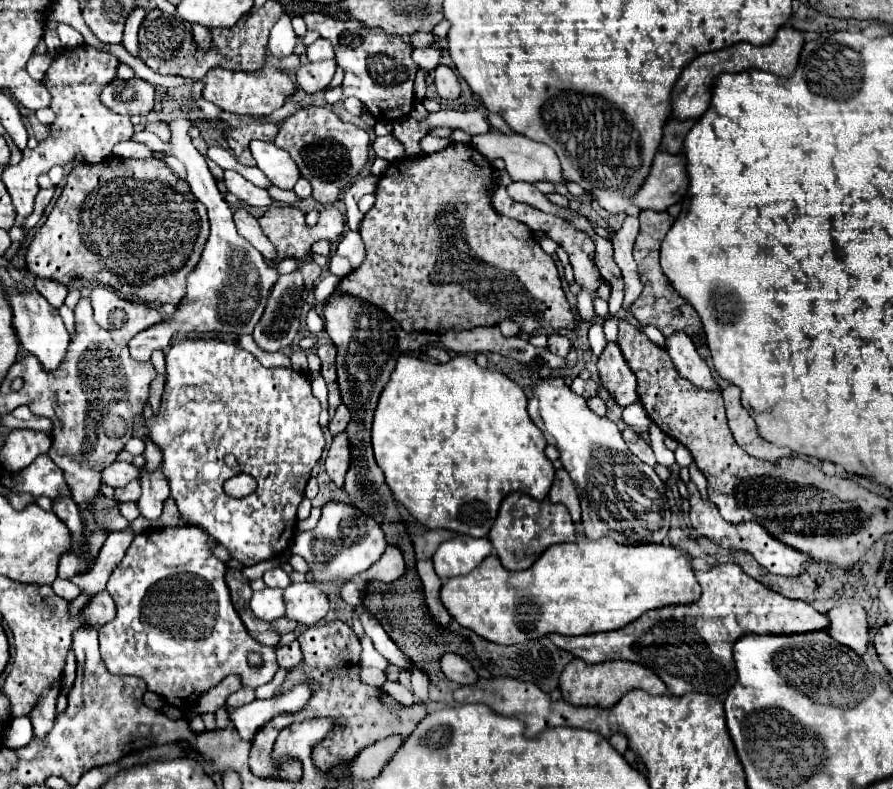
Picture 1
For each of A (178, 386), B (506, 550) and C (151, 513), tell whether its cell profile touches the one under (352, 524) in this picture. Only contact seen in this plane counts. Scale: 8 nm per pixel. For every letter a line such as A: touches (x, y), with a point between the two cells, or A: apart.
A: touches (292, 541)
B: apart
C: apart

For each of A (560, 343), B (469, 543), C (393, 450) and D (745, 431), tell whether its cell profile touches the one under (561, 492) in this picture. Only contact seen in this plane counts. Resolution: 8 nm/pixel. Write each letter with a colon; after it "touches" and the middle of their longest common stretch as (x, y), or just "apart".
A: apart
B: apart
C: touches (552, 483)
D: apart

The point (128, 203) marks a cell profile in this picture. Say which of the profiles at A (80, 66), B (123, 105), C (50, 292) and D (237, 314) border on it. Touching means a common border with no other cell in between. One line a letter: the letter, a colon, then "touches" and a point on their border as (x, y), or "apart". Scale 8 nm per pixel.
A: touches (96, 162)
B: apart
C: touches (53, 280)
D: touches (204, 243)

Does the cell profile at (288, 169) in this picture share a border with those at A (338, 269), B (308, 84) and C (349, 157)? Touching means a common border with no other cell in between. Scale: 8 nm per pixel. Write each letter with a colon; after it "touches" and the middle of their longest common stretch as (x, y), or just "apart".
A: apart
B: apart
C: touches (290, 156)

